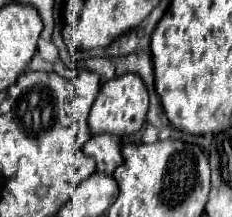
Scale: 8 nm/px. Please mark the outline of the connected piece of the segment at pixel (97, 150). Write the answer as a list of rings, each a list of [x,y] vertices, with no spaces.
[[[102,133],[102,135],[92,135],[92,139],[84,145],[84,153],[94,157],[96,169],[100,173],[112,175],[118,165],[122,165],[122,155],[120,155],[120,137],[112,133]]]

